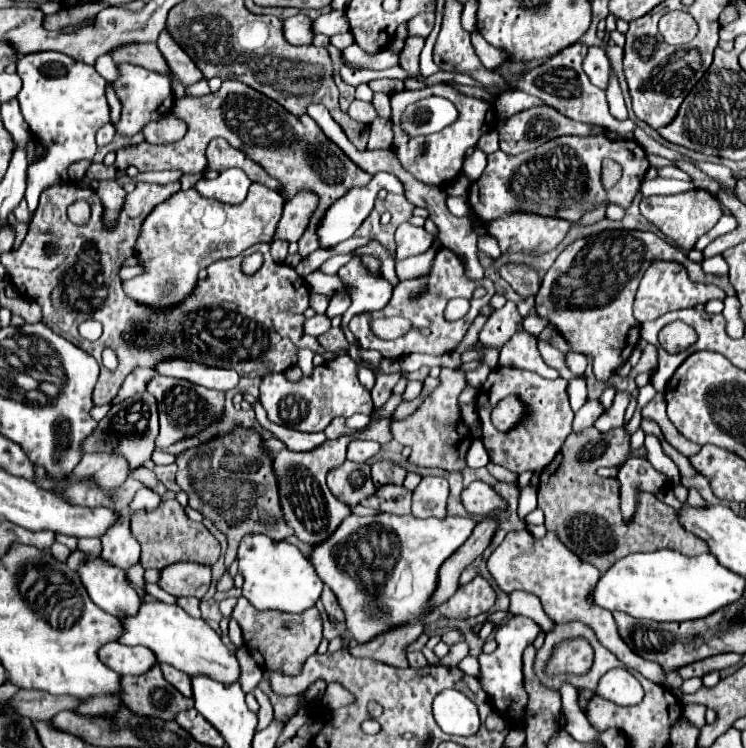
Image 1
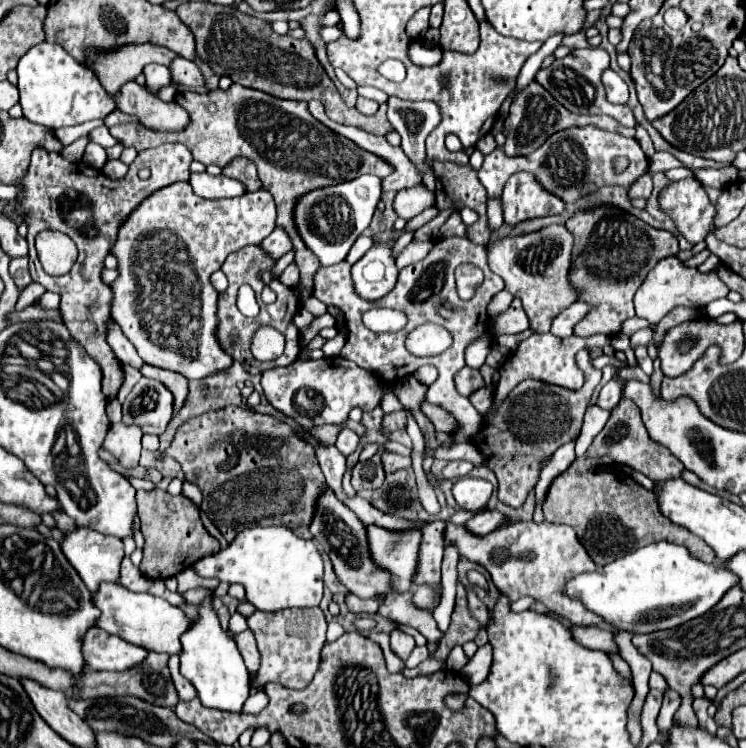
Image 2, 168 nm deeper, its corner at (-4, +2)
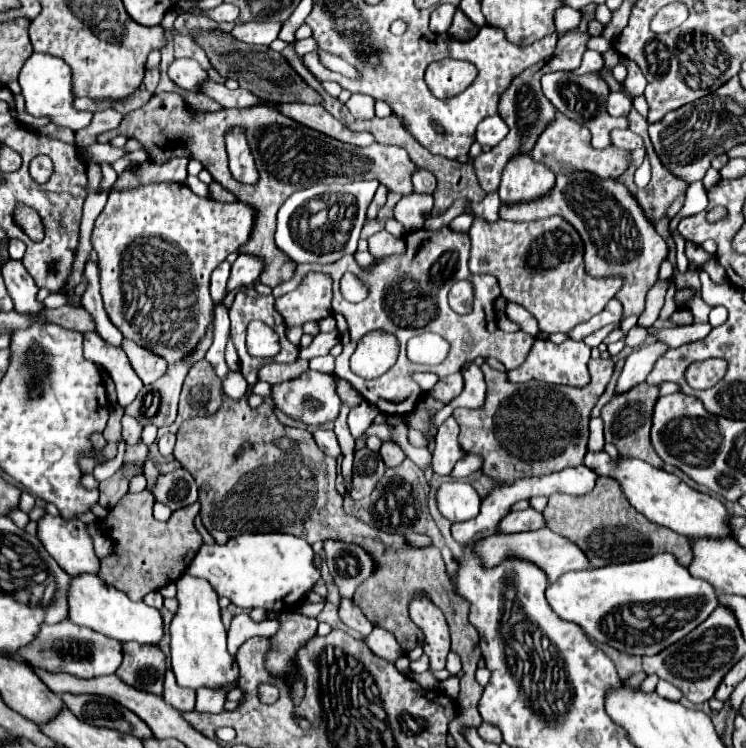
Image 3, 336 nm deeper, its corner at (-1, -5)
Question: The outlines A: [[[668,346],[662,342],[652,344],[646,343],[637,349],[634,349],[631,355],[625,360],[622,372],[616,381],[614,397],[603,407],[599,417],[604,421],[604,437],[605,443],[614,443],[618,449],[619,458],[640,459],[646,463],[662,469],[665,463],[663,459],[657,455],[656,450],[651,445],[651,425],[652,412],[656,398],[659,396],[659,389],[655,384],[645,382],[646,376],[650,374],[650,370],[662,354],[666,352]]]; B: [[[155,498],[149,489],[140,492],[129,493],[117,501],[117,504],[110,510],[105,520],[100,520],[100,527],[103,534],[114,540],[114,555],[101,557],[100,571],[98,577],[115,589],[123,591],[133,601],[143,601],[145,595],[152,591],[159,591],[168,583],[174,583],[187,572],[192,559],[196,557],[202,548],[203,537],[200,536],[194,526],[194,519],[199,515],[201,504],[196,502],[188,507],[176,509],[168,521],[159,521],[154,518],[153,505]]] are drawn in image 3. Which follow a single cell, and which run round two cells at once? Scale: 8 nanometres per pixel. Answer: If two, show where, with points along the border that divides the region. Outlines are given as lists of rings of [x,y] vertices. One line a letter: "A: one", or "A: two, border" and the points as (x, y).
A: two, border (644, 382), (642, 381), (624, 393), (614, 396)
B: one

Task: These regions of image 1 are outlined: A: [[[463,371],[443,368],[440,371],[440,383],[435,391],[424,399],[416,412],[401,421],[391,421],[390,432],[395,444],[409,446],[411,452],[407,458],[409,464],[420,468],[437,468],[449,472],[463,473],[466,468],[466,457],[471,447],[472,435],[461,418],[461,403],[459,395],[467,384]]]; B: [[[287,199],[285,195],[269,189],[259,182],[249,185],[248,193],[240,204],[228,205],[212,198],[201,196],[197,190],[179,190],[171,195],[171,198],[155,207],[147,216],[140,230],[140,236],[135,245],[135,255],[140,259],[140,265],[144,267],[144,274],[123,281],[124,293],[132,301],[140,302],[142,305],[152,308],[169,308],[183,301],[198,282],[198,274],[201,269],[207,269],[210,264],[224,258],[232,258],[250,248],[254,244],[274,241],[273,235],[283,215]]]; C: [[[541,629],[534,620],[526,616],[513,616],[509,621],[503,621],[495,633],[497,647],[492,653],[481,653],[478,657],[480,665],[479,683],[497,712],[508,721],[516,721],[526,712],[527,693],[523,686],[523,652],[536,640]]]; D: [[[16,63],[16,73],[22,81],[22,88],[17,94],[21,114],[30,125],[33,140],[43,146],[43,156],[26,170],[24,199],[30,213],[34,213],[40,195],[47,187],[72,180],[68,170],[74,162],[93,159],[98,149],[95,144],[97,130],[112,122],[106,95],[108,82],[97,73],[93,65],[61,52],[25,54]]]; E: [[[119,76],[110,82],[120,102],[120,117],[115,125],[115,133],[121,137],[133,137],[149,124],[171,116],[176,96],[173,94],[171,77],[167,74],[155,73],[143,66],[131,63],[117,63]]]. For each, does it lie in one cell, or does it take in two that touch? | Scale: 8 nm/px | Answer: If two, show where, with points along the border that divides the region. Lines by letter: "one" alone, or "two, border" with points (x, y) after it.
A: one
B: one
C: one
D: one
E: one

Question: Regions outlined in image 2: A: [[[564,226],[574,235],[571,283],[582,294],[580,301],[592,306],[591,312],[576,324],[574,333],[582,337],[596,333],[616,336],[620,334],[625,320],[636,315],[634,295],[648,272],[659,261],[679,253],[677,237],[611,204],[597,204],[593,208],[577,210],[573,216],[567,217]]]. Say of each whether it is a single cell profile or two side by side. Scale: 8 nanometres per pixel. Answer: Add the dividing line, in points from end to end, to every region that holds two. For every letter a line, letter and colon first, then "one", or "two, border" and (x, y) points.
A: one

